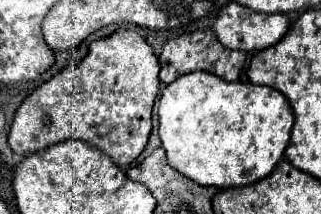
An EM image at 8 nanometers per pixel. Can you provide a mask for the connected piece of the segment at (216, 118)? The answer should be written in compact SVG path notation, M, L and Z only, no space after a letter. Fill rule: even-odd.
M189 72L189 74L183 74L179 80L167 84L161 92L161 100L159 100L157 110L159 110L159 136L161 136L161 142L163 142L163 148L167 152L167 160L171 162L171 166L175 170L181 170L181 174L191 178L193 182L199 182L203 186L217 186L217 188L241 188L241 186L255 184L255 182L263 180L265 176L269 176L275 170L277 162L285 154L285 148L287 148L289 138L291 138L291 128L295 122L293 108L279 90L273 90L269 86L255 86L251 82L227 82L211 72Z

